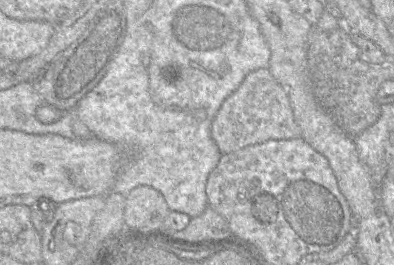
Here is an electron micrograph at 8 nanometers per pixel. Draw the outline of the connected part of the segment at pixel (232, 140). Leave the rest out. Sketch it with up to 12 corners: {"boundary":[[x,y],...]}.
{"boundary":[[268,68],[224,100],[211,136],[221,154],[300,138]]}

